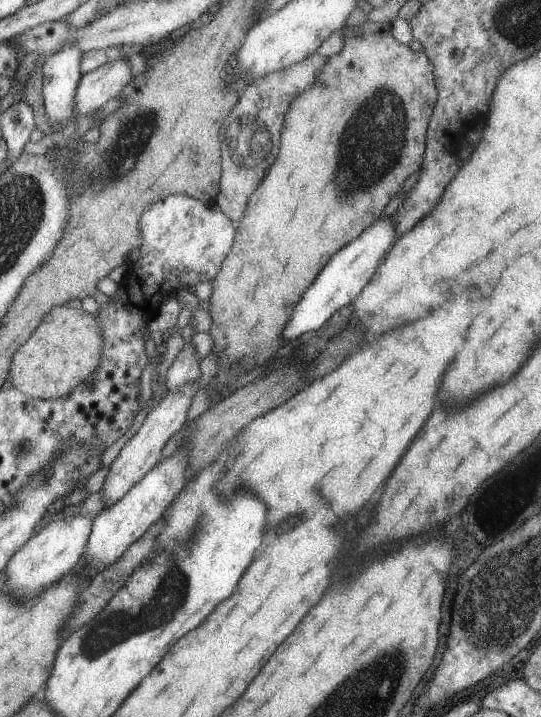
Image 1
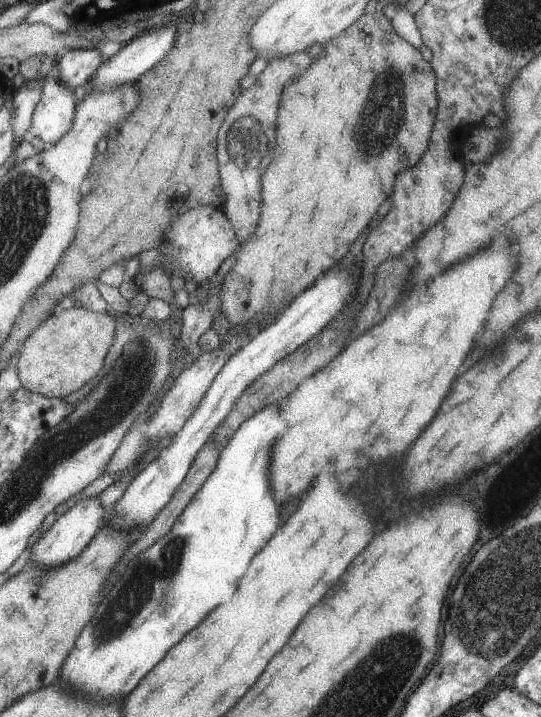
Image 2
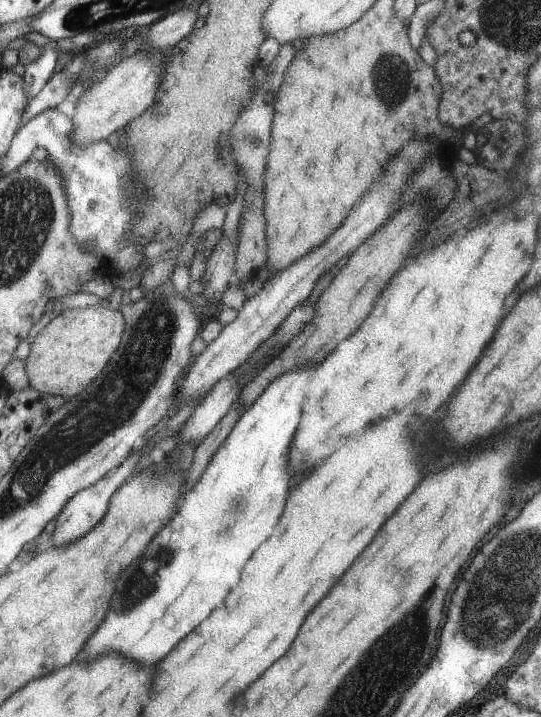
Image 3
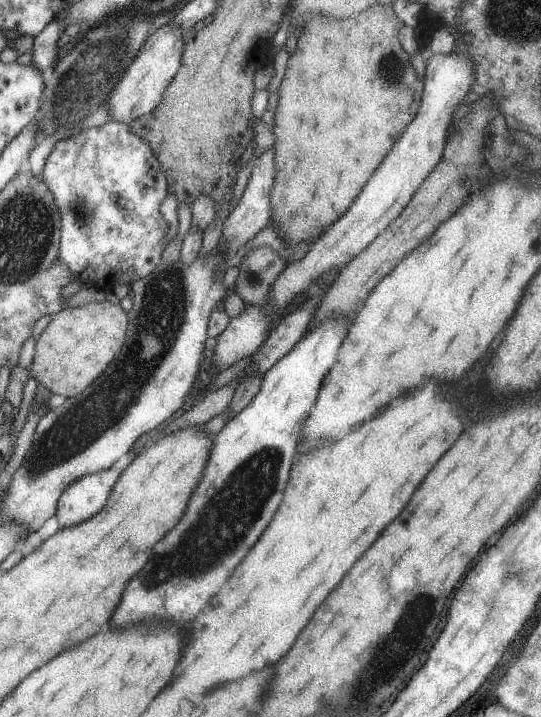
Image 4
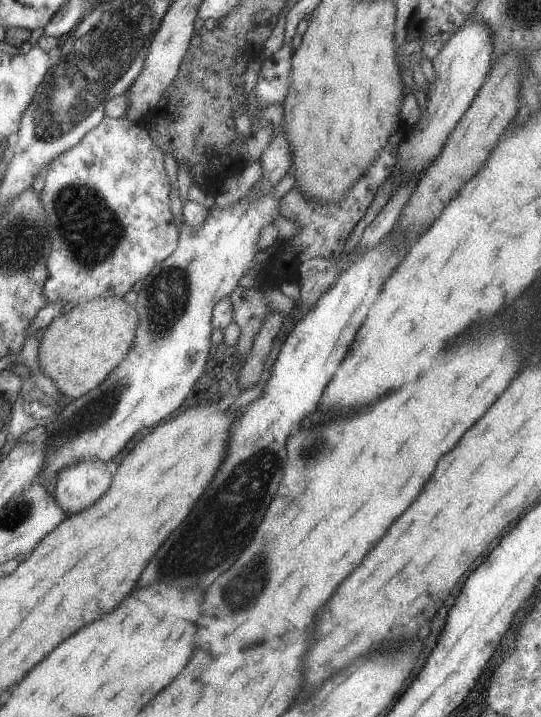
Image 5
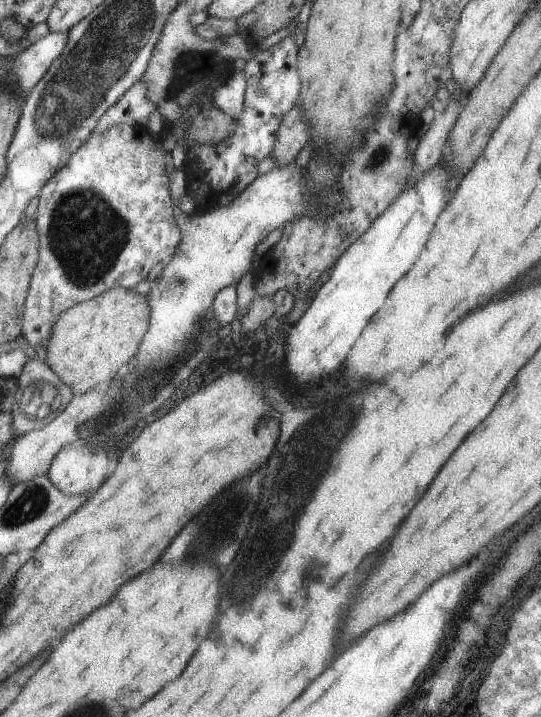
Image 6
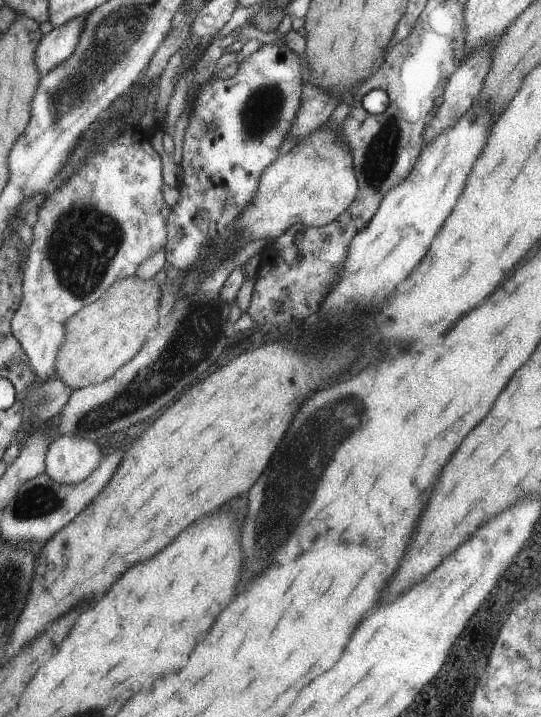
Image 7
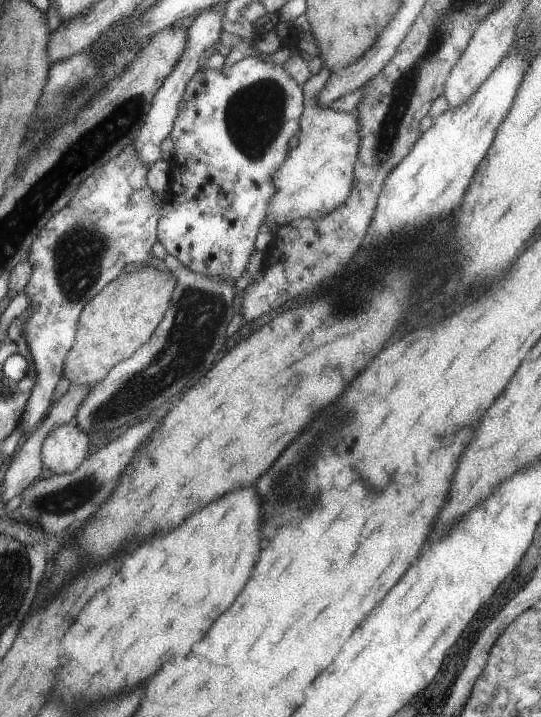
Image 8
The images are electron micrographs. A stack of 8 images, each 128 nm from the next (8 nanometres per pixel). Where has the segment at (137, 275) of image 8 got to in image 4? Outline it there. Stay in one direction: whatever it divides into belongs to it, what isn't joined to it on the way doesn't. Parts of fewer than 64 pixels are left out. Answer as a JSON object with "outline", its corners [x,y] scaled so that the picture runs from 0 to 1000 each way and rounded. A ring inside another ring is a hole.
{"outline":[[[190,420],[118,430],[92,441],[94,449],[63,478],[63,494],[52,517],[68,536],[102,551],[102,556],[133,554],[161,541],[220,491],[231,474],[235,437],[218,424]]]}

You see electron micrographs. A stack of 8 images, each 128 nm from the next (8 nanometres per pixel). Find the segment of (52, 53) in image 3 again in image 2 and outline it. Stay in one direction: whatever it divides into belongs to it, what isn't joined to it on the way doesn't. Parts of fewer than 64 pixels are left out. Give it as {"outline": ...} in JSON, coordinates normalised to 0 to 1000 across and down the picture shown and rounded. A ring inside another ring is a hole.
{"outline":[[[50,112],[26,127],[26,137],[20,142],[20,184],[24,184],[24,198],[44,195],[46,184],[54,181],[61,152],[72,142],[72,131],[79,113]]]}

